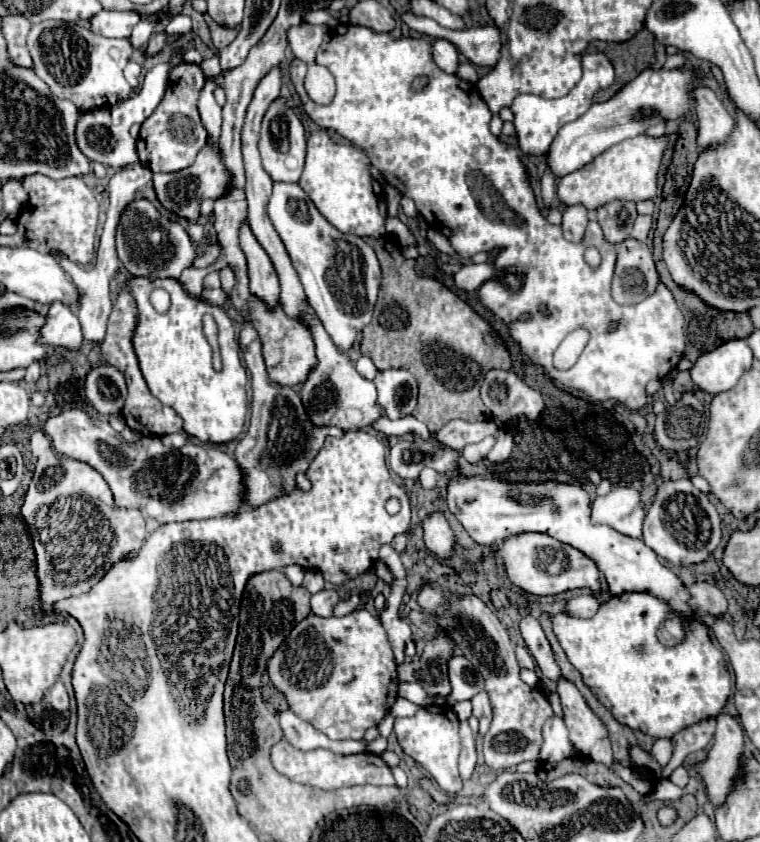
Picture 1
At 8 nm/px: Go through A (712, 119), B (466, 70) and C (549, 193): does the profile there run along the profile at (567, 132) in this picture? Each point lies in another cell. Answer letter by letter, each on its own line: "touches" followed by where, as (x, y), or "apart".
A: touches (691, 96)
B: apart
C: touches (553, 173)

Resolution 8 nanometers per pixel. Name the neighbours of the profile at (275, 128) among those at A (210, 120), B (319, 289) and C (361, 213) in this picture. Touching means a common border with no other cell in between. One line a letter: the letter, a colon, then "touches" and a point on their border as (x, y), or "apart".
A: apart
B: touches (285, 181)
C: touches (305, 157)

